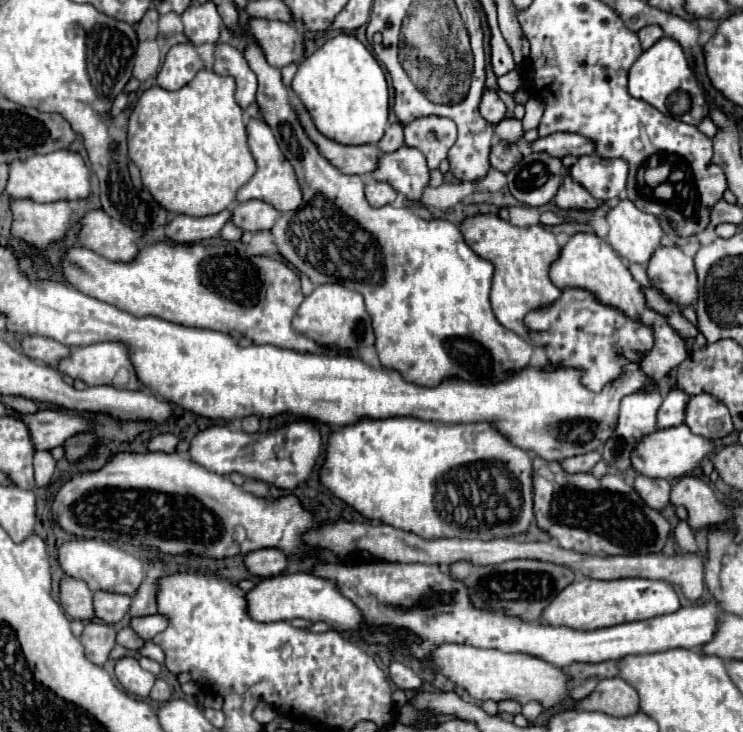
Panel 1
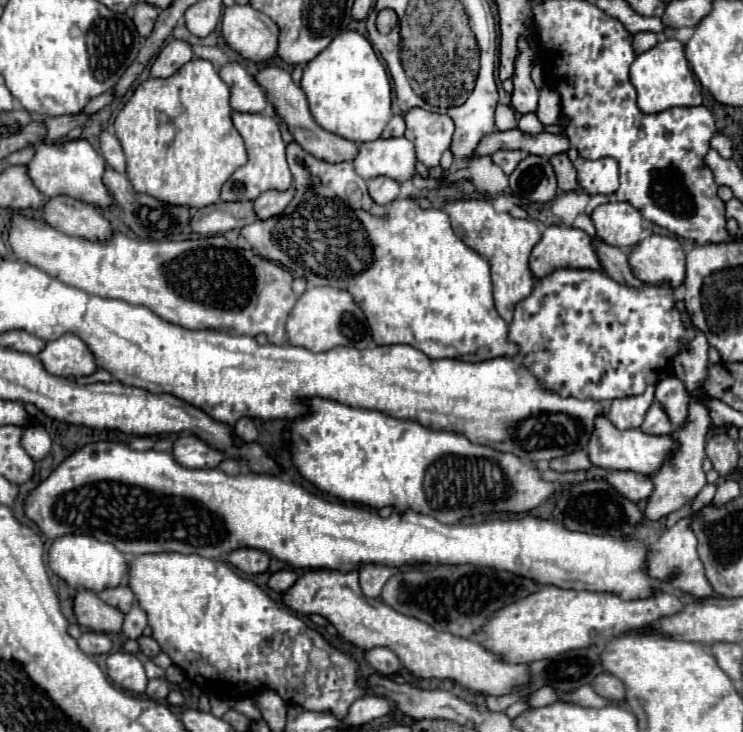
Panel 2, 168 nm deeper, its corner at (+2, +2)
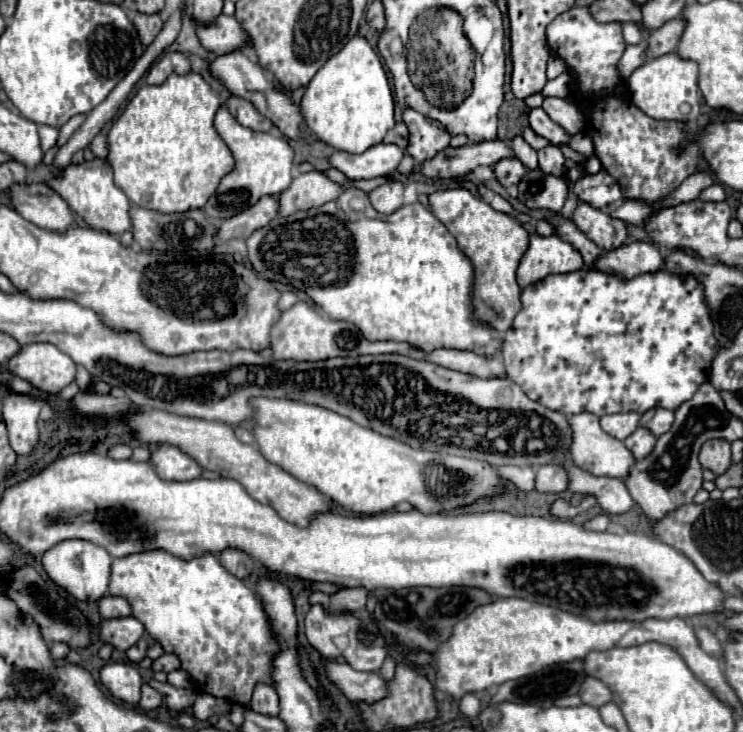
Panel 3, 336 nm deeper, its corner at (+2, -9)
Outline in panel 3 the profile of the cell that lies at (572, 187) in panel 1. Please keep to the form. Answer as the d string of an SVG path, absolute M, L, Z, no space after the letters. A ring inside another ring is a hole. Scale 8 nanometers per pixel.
M546 146L538 152L538 166L542 172L552 176L562 176L566 180L566 166L564 166L564 154L558 146Z

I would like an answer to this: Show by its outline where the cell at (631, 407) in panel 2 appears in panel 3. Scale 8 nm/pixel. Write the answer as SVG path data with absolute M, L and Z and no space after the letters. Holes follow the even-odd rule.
M618 412L600 418L602 430L618 440L626 440L626 436L630 436L638 428L638 422L640 422L638 412Z

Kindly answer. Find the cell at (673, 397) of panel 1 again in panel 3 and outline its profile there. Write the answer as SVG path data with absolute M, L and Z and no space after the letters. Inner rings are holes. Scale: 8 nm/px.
M638 426L634 434L630 434L626 440L624 440L626 448L632 450L632 454L636 456L636 460L642 460L646 458L652 450L654 450L654 444L656 444L656 436L648 430L648 428L642 428Z

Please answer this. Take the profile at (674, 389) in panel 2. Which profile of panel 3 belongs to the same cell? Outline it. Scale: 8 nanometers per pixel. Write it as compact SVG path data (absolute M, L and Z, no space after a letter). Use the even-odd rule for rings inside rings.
M650 408L648 412L642 414L640 424L646 426L654 436L662 436L670 430L670 426L674 424L674 410L666 410L666 408Z

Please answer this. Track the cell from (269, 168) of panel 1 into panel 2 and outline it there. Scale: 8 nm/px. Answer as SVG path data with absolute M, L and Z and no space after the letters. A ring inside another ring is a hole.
M272 105L262 113L232 113L232 123L236 131L242 135L248 163L238 167L232 177L222 185L220 199L222 201L246 201L256 199L266 189L288 189L292 185L292 173L286 163L286 143L284 143L276 112Z

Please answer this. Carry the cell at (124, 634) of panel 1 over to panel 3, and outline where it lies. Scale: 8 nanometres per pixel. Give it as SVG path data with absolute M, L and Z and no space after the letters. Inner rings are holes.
M162 654L162 656L156 658L154 664L152 664L152 670L154 670L154 672L158 672L158 670L172 672L172 670L176 670L176 668L180 668L180 662L178 662L178 658L176 658L174 654Z

